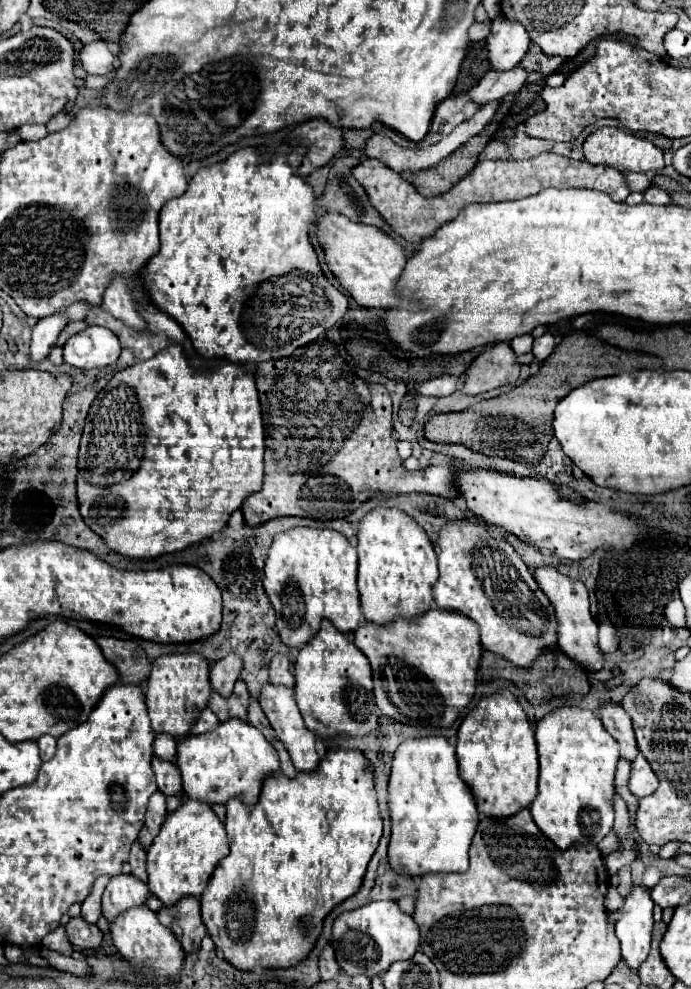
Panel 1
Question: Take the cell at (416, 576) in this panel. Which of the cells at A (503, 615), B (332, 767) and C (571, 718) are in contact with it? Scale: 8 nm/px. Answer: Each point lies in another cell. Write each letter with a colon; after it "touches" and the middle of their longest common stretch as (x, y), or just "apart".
A: touches (438, 573)
B: apart
C: apart

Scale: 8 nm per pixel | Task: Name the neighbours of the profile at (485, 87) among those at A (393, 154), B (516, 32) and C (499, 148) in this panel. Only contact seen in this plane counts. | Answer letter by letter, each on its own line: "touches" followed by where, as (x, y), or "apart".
A: touches (491, 101)
B: touches (505, 69)
C: apart

